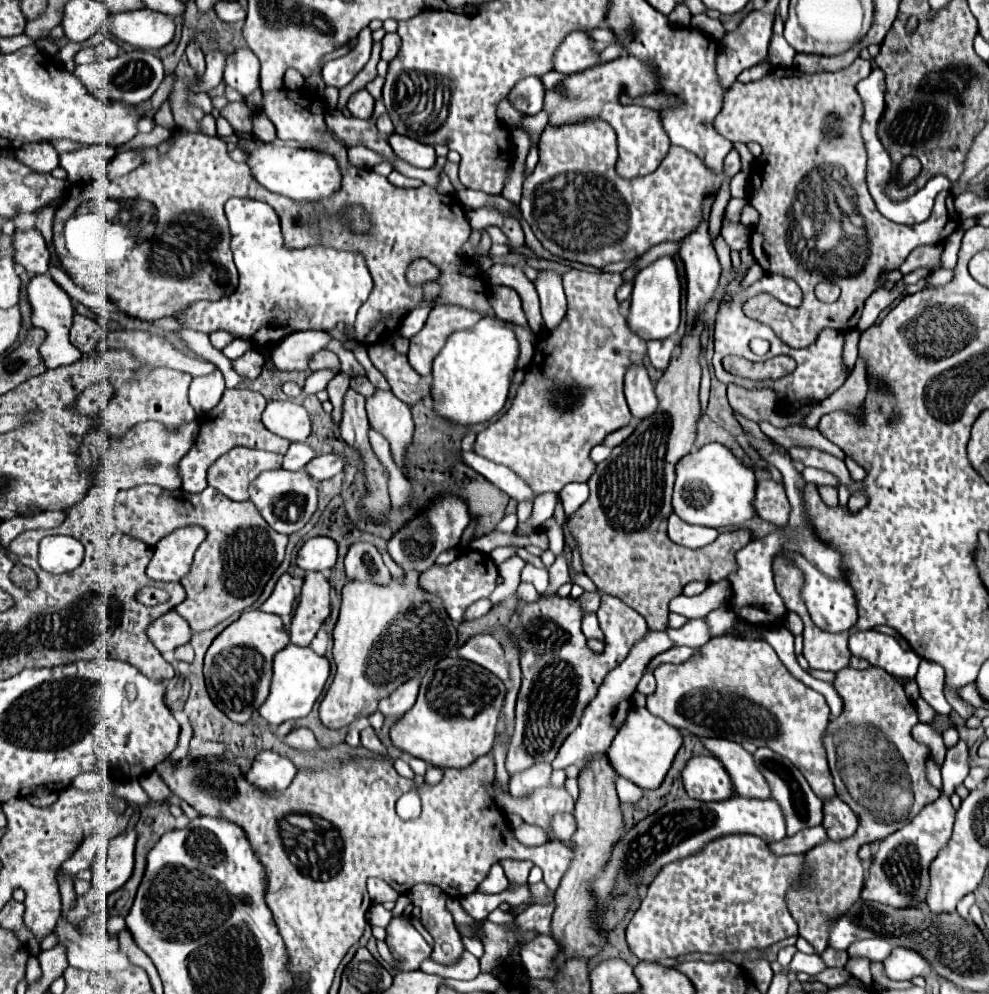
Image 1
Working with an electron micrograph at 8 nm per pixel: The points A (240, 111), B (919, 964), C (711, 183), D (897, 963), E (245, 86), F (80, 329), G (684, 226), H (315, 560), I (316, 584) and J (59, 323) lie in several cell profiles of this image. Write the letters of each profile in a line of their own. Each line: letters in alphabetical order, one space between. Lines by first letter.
A
B D
C G
E
F
H
I
J

